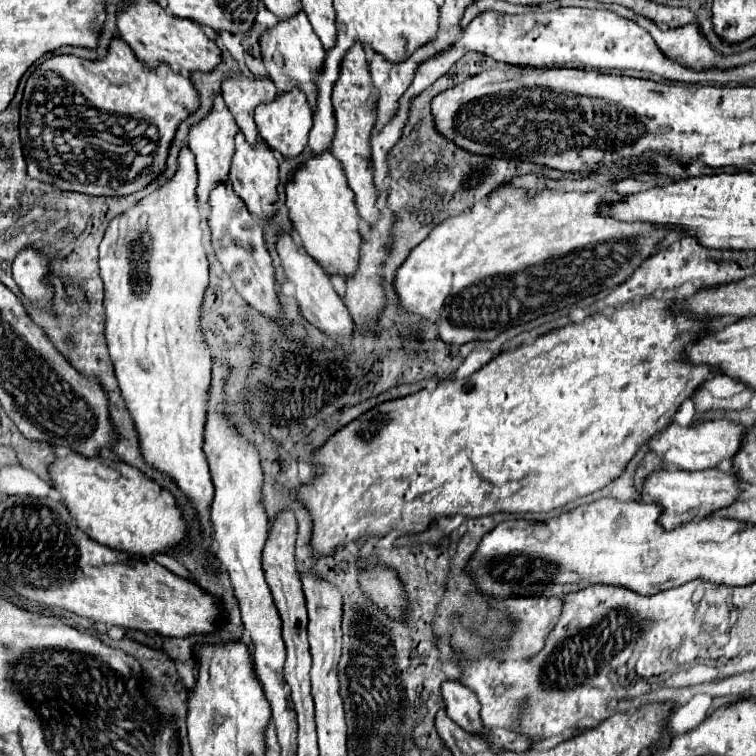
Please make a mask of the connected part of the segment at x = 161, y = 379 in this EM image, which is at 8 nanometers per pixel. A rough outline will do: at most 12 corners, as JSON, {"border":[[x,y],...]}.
{"border":[[194,155],[100,243],[148,465],[210,533]]}

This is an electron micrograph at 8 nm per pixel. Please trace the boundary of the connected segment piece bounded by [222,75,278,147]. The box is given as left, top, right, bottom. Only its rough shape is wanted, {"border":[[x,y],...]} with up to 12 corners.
{"border":[[244,75],[222,83],[222,99],[248,145],[256,145],[254,109],[272,103],[270,79]]}

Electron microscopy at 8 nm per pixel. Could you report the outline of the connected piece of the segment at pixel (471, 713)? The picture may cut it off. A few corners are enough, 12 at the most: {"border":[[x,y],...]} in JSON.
{"border":[[458,681],[442,687],[448,717],[466,733],[488,733],[480,703]]}

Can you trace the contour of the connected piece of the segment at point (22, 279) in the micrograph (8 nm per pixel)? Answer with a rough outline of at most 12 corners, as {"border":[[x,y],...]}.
{"border":[[20,251],[14,281],[40,307],[52,305],[48,257]]}

